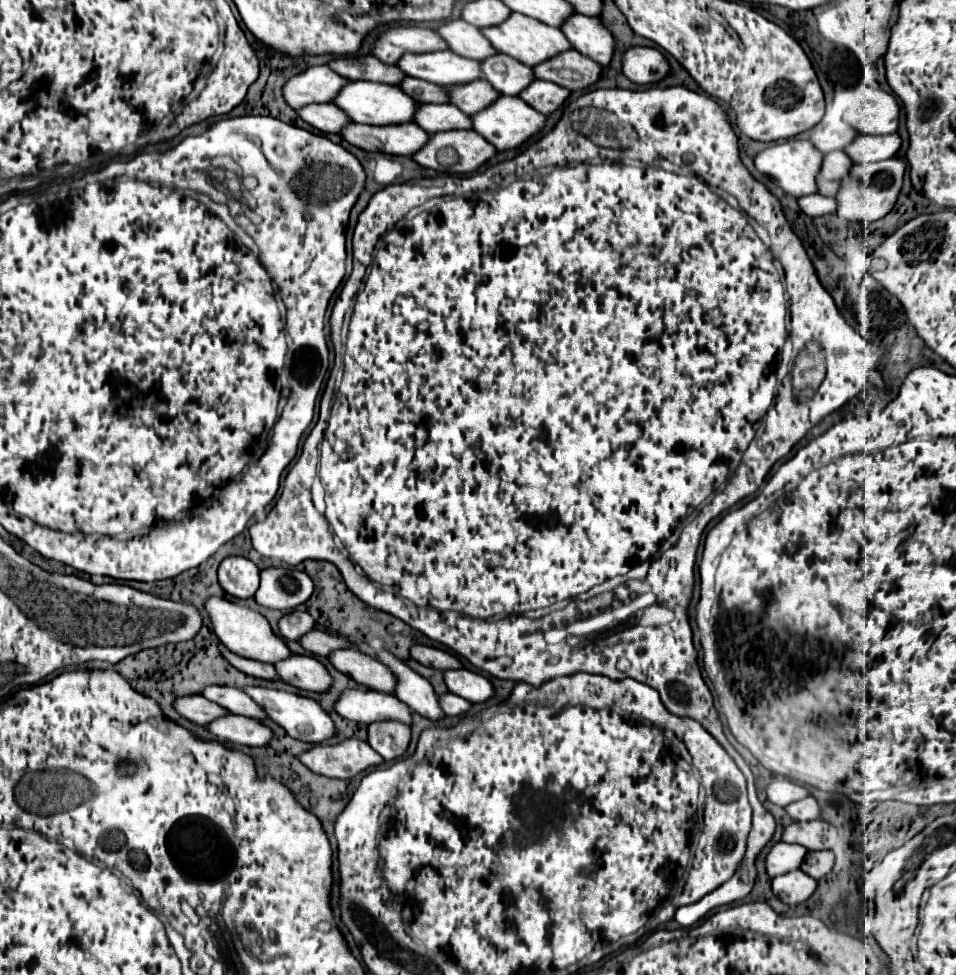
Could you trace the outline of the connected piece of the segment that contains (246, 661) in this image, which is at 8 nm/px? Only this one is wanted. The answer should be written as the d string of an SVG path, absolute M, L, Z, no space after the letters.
M219 644L219 652L231 666L241 670L243 674L249 674L249 676L255 676L255 678L265 678L265 680L277 680L273 664L265 664L265 662L257 662L257 660L251 660L251 658L237 656L231 650L227 650L223 644Z

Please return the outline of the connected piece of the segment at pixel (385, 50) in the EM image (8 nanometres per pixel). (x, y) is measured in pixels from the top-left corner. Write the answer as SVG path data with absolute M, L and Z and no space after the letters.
M393 26L379 34L371 54L383 64L393 64L403 52L435 52L443 48L447 48L447 44L443 44L443 40L439 40L429 28Z

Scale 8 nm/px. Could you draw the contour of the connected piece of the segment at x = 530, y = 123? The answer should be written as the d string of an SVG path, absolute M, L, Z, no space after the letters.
M499 96L497 100L493 100L487 108L479 110L477 114L469 116L471 118L471 124L473 124L473 130L479 132L487 142L491 142L497 150L509 150L509 148L515 148L519 144L523 144L531 134L535 134L543 122L545 122L545 116L535 112L529 104L525 104L523 100L519 100L517 96Z

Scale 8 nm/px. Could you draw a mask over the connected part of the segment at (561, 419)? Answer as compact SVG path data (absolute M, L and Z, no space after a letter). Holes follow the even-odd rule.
M651 86L651 88L645 88L645 90L623 90L623 88L599 88L599 90L593 90L593 92L587 92L587 94L583 94L583 96L579 96L579 100L575 100L575 102L569 102L569 104L567 104L567 106L565 106L565 108L563 108L563 116L561 116L561 120L559 120L559 122L557 122L557 124L555 124L555 128L553 128L553 130L551 130L551 132L547 132L547 134L545 134L545 136L543 136L543 138L539 138L539 140L537 140L537 142L533 142L533 144L529 144L529 148L527 148L527 150L525 150L525 152L527 152L527 154L529 154L529 152L533 152L533 150L539 150L539 152L541 152L541 150L545 150L545 160L549 160L549 164L551 164L551 166L553 166L553 164L557 164L557 166L555 166L555 168L553 168L553 170L551 170L551 172L539 172L539 174L535 174L535 176L529 176L529 178L519 178L519 180L515 180L515 182L511 182L511 184L507 184L507 186L503 186L503 184L505 184L505 180L501 180L501 182L499 182L499 186L497 186L497 184L495 184L495 172L499 172L499 174L501 174L501 176L505 176L505 174L507 174L507 172L515 172L515 168L519 168L519 174L523 174L523 172L535 172L535 168L541 168L541 164L539 164L539 166L527 166L527 164L525 164L525 162L521 162L521 164L519 164L519 162L517 162L517 158L513 158L513 160L509 160L509 162L503 162L503 164L501 164L501 166L499 166L499 168L495 168L495 170L489 170L489 172L485 172L485 174L487 174L487 176L485 176L485 174L483 174L483 176L481 176L481 174L479 174L479 176L469 176L469 178L465 178L465 176L455 176L455 178L461 178L461 180L449 180L449 182L447 182L447 184L445 184L445 186L443 186L443 188L425 188L425 186L421 186L421 184L417 184L417 182L405 182L405 184L391 184L391 186L385 186L385 188L383 188L383 190L379 190L379 192L375 192L375 194L373 194L373 198L371 198L371 200L369 200L369 204L367 204L367 208L365 208L365 210L363 210L363 212L361 212L361 216L359 216L359 222L357 222L357 228L355 228L355 236L353 236L353 258L357 258L357 262L361 262L361 266L355 266L355 268L363 268L363 266L365 266L365 262L371 262L371 272L369 272L369 276L367 276L367 280L365 280L365 286L363 286L363 290L361 290L361 292L359 292L359 294L357 294L357 296L355 296L355 304L353 304L353 314L351 314L351 324L349 324L349 334L347 334L347 344L345 344L345 347L344 347L344 344L343 344L343 342L342 342L342 339L341 339L341 330L342 330L342 326L341 326L341 327L332 327L332 326L331 326L331 336L333 336L333 338L330 338L330 340L331 340L331 342L332 342L332 344L333 344L333 349L334 349L334 353L335 353L335 362L334 362L334 366L333 366L333 368L332 368L332 370L331 370L331 372L330 372L330 374L335 374L335 375L336 375L336 374L337 374L337 372L336 372L336 370L340 370L340 369L341 369L341 368L342 368L342 367L343 367L343 362L345 362L345 374L343 374L343 382L341 382L341 386L339 386L339 390L337 390L337 392L336 392L336 387L335 387L335 388L333 388L333 387L332 387L332 386L327 386L327 387L325 387L325 389L324 389L324 391L323 391L323 394L322 394L322 398L321 398L321 401L329 401L329 402L321 402L321 404L320 404L320 411L319 411L319 418L318 418L318 421L317 421L317 424L315 424L315 428L313 428L313 430L311 430L311 432L309 432L309 436L307 436L307 438L305 438L305 442L303 442L303 447L302 447L302 450L301 450L301 456L299 456L299 460L297 460L297 464L295 464L295 466L293 466L293 468L291 468L291 470L289 470L289 472L287 472L287 478L285 478L285 486L283 486L283 494L281 494L281 498L279 498L279 500L277 500L277 504L275 504L275 508L273 508L273 510L271 510L271 512L269 512L269 514L267 514L267 518L265 518L265 520L263 520L263 522L257 522L257 524L253 524L253 526L251 526L251 528L249 528L249 532L251 532L251 542L252 542L252 545L253 545L253 548L255 548L255 550L257 550L257 552L259 552L259 554L261 554L261 556L265 556L265 558L271 558L271 560L275 560L275 562L279 562L279 564L289 564L289 566L297 566L297 564L301 564L301 562L303 562L303 560L307 560L307 559L314 559L314 560L326 560L326 561L329 561L329 562L331 562L331 563L333 563L333 564L334 564L334 565L335 565L335 566L337 566L337 568L339 568L339 572L341 572L341 574L343 574L343 580L345 580L345 584L347 584L347 588L349 588L349 590L351 590L351 592L353 592L353 594L355 594L355 596L359 596L359 598L361 598L361 600L363 600L363 602L365 602L365 604L369 604L369 606L371 606L371 608L377 608L377 610L383 610L383 612L387 612L387 614L393 614L393 616L397 616L397 618L401 618L401 620L403 620L403 622L405 622L405 624L409 624L409 626L411 626L411 628L415 628L415 630L419 630L419 632L423 632L423 634L425 634L425 636L429 636L429 638L431 638L431 640L435 640L435 642L441 642L441 644L445 644L445 646L447 646L447 648L451 648L451 650L453 650L453 652L457 652L457 654L459 654L459 656L463 656L463 658L467 658L467 660L469 660L469 662L471 662L471 664L473 664L473 666L477 666L477 668L479 668L479 670L483 670L483 672L487 672L487 674L491 674L491 676L495 676L495 678L503 678L503 680L515 680L515 682L519 682L519 680L523 680L523 682L527 682L527 684L531 684L531 686L539 686L539 684L543 684L543 682L545 682L545 680L551 680L551 678L555 678L555 676L569 676L569 674L573 674L573 672L589 672L589 674L603 674L603 676L609 676L609 678L613 678L613 680L621 680L621 678L633 678L633 680L637 680L637 682L643 682L643 684L647 684L647 686L651 686L651 688L655 688L655 690L657 690L657 692L659 692L659 694L661 694L661 702L663 702L663 704L665 704L665 708L667 708L667 710L669 710L669 712L673 712L673 714L677 714L677 716L689 716L689 718L695 718L695 720L699 720L699 722L701 722L701 724L703 724L703 728L705 728L705 730L707 730L707 732L709 732L709 734L711 734L711 736L713 736L713 738L715 738L715 740L717 740L717 742L719 742L719 744L721 744L721 746L723 746L723 748L725 748L725 750L727 750L727 754L729 754L729 756L731 756L731 758L733 758L733 760L735 760L735 762L737 762L737 766L739 766L739 770L741 770L741 772L743 772L743 774L745 774L745 778L747 778L747 788L749 788L749 804L751 804L751 808L753 808L753 828L751 828L751 832L749 832L749 838L747 838L747 852L745 852L745 856L743 856L743 860L741 860L741 864L739 864L739 868L737 868L737 872L735 872L735 876L731 876L731 880L727 880L727 884L723 884L723 888L717 888L717 890L715 890L715 892L711 892L711 893L709 893L709 894L706 894L706 895L705 895L705 896L703 896L703 900L699 900L699 904L691 904L691 906L683 906L683 908L677 908L677 912L675 912L675 920L677 920L677 922L679 922L679 924L681 924L681 926L693 926L693 924L695 924L695 922L697 922L697 920L701 920L701 918L703 918L703 916L705 916L705 914L707 914L707 912L709 912L709 910L713 910L713 908L719 908L719 906L723 906L723 904L731 904L731 902L735 902L735 900L741 900L741 898L745 898L745 896L747 896L747 894L749 894L749 892L751 892L751 888L753 888L753 882L755 882L755 876L757 876L757 870L755 870L755 858L757 858L757 854L759 854L759 850L761 850L761 848L763 848L763 846L765 846L765 844L767 844L767 842L769 842L769 840L771 840L771 836L773 836L773 832L775 832L775 818L773 818L773 816L771 816L771 814L769 814L769 812L767 812L767 810L765 810L765 808L763 808L763 804L761 804L761 802L759 802L759 798L757 798L757 794L755 794L755 786L753 786L753 774L751 774L751 770L749 770L749 766L747 766L747 762L745 762L745 760L743 760L743 758L741 758L741 754L739 754L739 752L737 752L737 750L735 750L735 748L733 748L733 746L731 746L731 744L729 744L729 740L727 740L727 738L725 738L725 734L723 734L723 728L721 728L721 722L719 722L719 718L717 718L717 710L715 710L715 708L713 708L713 698L711 698L711 692L709 692L709 688L707 688L707 684L705 684L705 682L703 682L703 678L701 678L701 672L699 672L699 666L697 666L697 652L695 652L695 648L693 648L693 640L691 640L691 626L689 626L689 620L687 620L687 604L689 604L689 600L691 600L691 594L693 594L693 570L695 570L695 556L697 556L697 548L699 548L699 542L701 542L701 534L703 534L703 530L705 530L705 526L707 526L707 524L709 524L709 522L711 522L711 520L713 520L713 518L717 518L717 516L719 516L719 514L721 514L721 512L723 512L723 510L729 510L729 508L731 508L731 506L733 506L733 504L737 504L737 502L739 502L739 500L743 500L743 498L747 498L747 496L751 496L751 494L753 494L753 492L755 492L755 490L757 490L757 488L759 488L759 486L761 486L761 482L763 482L763 480L765 480L765 476L767 476L767 472L769 472L769 470L771 470L771 466L773 466L773 464L775 464L775 462L777 462L777 460L781 460L781 458L783 458L783 456L787 456L787 454L789 454L789 450L791 450L791 448L793 448L793 446L795 446L795 444L797 444L797 442L799 442L799 440L801 440L801 438L803 438L803 436L805 436L805 434L807 434L807 432L809 432L809 430L811 430L811 428L813 428L813 426L815 426L815 424L817 424L817 422L819 422L819 420L821 420L821 418L825 418L825 416L827 416L827 414L831 414L831 412L835 412L835 410L837 410L837 408L841 408L841 406L843 406L843 404L845 404L845 402L849 402L849 400L851 400L851 398L855 398L855 396L857 396L857 394L859 394L859 392L861 392L861 390L863 390L863 386L865 386L865 384L867 384L867 372L869 372L869 370L871 370L871 368L873 368L873 366L875 366L875 364L877 364L877 362L879 362L879 354L877 354L877 352L873 352L873 348L871 348L871 344L869 344L869 342L867 342L867 340L865 340L865 338L863 338L863 336L861 336L861 334L859 334L859 332L857 332L857 330L855 330L855 328L853 328L853 326L849 326L849 324L847 324L847 322L845 322L845 318L843 318L843 316L841 316L841 312L839 312L839 310L837 310L837 300L835 300L835 298L831 298L831 294L829 294L829 292L827 292L827 290L825 290L825 288L823 288L823 286L821 286L821 282L819 282L819 278L817 278L817 274L815 274L815 270L813 270L813 264L811 264L811 262L809 262L809 258L807 258L807 252L805 252L805 248L803 248L803 246L801 246L801 240L799 240L799 238L797 238L797 236L795 236L795 234L793 234L793 230L791 230L791 226L789 226L789 224L787 224L787 220L785 220L785 216L783 216L783 212L781 212L781 206L779 206L779 200L777 200L777 198L775 198L775 196L773 196L773 194L771 194L771 192L769 192L769 190L767 190L767 188L765 188L765 186L763 186L763 184L761 184L761 182L757 182L757 180L755 180L755 178L753 178L753 176L751 176L751 174L749 174L749 172L747 172L747 168L745 168L745 166L743 166L743 164L741 164L741 160L739 160L739 148L737 148L737 136L735 136L735 132L733 132L733 128L731 128L731 124L729 124L729 120L727 120L727 116L725 116L725 112L723 112L723 110L721 110L721 108L719 108L719 104L717 104L717 102L713 102L713 100L711 100L711 98L709 98L709 96L703 96L703 94L697 94L697 92L691 92L691 90L687 90L687 88L685 88L685 86L671 86L671 88L657 88L657 86ZM569 112L573 112L573 116L577 116L577 118L579 118L579 128L581 128L581 132L583 132L583 134L585 134L585 136L583 136L583 134L579 134L579 132L575 132L575 130L573 130L573 128L571 128L571 124L569 124ZM591 112L595 112L595 116L605 116L605 124L607 124L607 116L609 116L609 120L611 120L611 118L613 118L613 114L615 114L615 116L617 116L617 120L621 120L621 122L627 122L627 124L631 124L631 126L633 126L633 128L631 128L631 126L627 126L627 130L629 130L629 132L633 132L633 130L635 130L635 132L633 132L633 134L627 134L627 136L617 136L617 138L631 138L631 142L635 142L635 138L637 138L637 141L636 141L636 142L635 142L635 143L634 143L634 145L633 145L633 147L631 147L631 148L625 148L625 150L623 150L623 148L619 148L619 152L615 152L615 150L613 150L613 148L601 148L601 146L595 146L595 144L593 144L593 142L591 142L591 140L589 140L589 134L587 134L587 128L589 128L589 126L591 126L591 130L595 130L595 128L599 128L599 122L597 122L597 126L593 126L593 122L591 122L591 124L589 124L589 122L585 122L585 118L587 118L587 114L589 114L589 118L591 118ZM629 154L635 154L635 159L636 159L636 160L640 160L640 161L641 161L641 162L643 162L643 163L645 163L645 164L647 164L647 165L651 165L651 164L652 164L652 162L653 162L653 160L659 160L659 159L664 159L664 158L665 158L665 160L668 160L668 161L670 161L670 162L671 162L671 163L672 163L672 164L673 164L673 165L672 165L672 167L670 167L670 169L668 169L668 168L667 168L667 167L658 167L658 166L657 166L657 165L653 165L653 166L647 166L647 168L639 168L639 166L629 166L629 164L623 164L623 162L619 162L619 160L617 160L617 158L619 158L619 156L625 156L625 158L627 158L627 156L629 156ZM459 182L463 182L463 186L465 186L465 182L475 182L475 184L473 184L473 188L471 188L471 190L473 190L473 192L467 192L467 190L463 190L463 196L461 196L461 194L459 194L459 192L461 192L461 184L459 184ZM443 194L459 194L459 196L457 196L457 198L453 198L453 200L449 200L449 202L441 202L441 204L437 204L437 206L433 206L433 208L431 208L431 210L425 210L425 212L421 212L421 214L417 214L417 216L415 216L415 218L413 218L413 220L407 220L407 222L405 222L405 226L403 226L403 228L397 228L397 226L395 226L395 222L397 222L397 220L401 220L401 218L403 218L403 216L405 216L405 214L407 214L407 212L409 212L409 210L411 210L411 208L415 208L415 204L419 204L419 206L421 206L421 204L423 204L423 202L427 202L427 196L431 196L431 198L433 198L433 196L443 196ZM748 216L751 216L751 218L753 218L753 220L755 220L755 222L759 222L759 224L761 224L761 226L763 226L763 228L765 228L765 230L767 230L767 232L769 232L769 238L771 238L771 252L775 252L775 256L777 256L777 258L779 258L779 262L781 262L781 264L783 264L783 270L785 270L785 280L787 280L787 292L786 292L786 288L785 288L785 285L784 285L784 283L783 283L783 280L781 280L781 276L779 276L779 272L777 272L777 268L775 268L775 264L773 264L773 256L771 256L771 252L769 252L769 248L765 248L765 246L763 246L763 242L761 242L761 240L759 240L759 238L757 238L757 234L755 234L755 230L753 230L753 228L751 228L751 224L749 224L749 219L748 219ZM379 238L381 238L381 246L379 246L379 250L377 250L377 252L376 252L376 254L375 254L375 258L373 258L373 260L371 260L371 254L373 254L373 248L375 248L375 244L377 244L377 242L379 242ZM790 298L791 298L791 342L792 342L792 345L793 345L793 352L794 352L794 353L799 353L799 352L801 352L801 351L802 351L802 350L803 350L803 349L805 349L805 347L806 347L806 345L807 345L807 344L809 344L809 343L810 343L810 342L813 342L813 344L819 344L819 346L821 346L821 350L823 350L823 354L825 354L825 362L827 362L827 376L825 376L825 380L823 380L823 382L821 382L821 386L819 386L819 390L817 390L817 394L815 394L815 396L813 396L813 400L811 400L811 402L807 402L807 404L795 404L795 399L794 399L794 392L793 392L793 386L792 386L792 380L791 380L791 376L790 376L790 375L788 375L788 377L787 377L787 376L786 376L786 377L785 377L785 378L784 378L784 379L783 379L783 381L782 381L782 384L781 384L781 386L780 386L780 387L779 387L779 389L778 389L778 394L777 394L777 396L776 396L776 398L775 398L775 403L774 403L774 405L773 405L773 408L771 408L771 410L769 410L769 412L767 412L767 408L769 408L769 404L771 404L771 396L773 396L773 378L775 378L775 368L777 368L777 358L778 358L778 356L779 356L779 353L780 353L780 352L781 352L781 348L783 348L783 344L785 344L785 338L787 338L787 335L788 335L788 334L787 334L787 328L786 328L786 323L785 323L785 319L786 319L786 316L787 316L787 314L788 314L788 313L789 313L789 307L790 307ZM765 412L767 412L767 420L765 420L765 422L767 422L767 424L765 424L765 432L763 432L763 434L761 434L761 436L759 436L759 440L756 440L756 444L754 444L754 445L755 445L755 447L756 447L756 448L747 448L747 446L749 446L749 442L751 442L751 440L753 440L753 436L755 436L755 422L757 422L757 416L763 416L763 414L765 414ZM741 454L743 454L743 455L753 455L753 459L751 459L751 462L747 462L747 464L743 464L743 462L741 462L741 464L739 464L739 460L741 460ZM687 516L695 516L695 518L693 518L693 520L691 520L691 522L689 522L689 524L687 524L687 526L685 526L685 528L683 528L683 530L681 530L681 538L679 538L679 540L677 540L677 544L675 544L675 546L671 546L671 548L669 548L669 550L665 550L665 552L661 552L661 554L659 554L659 552L657 552L657 550L659 550L659 548L661 548L661 544L663 544L663 542L665 542L665 540L667 540L667 538L669 538L669 536L671 536L671 534L673 534L673 532L675 532L675 530L677 530L677 528L679 528L679 524L681 524L681 522L683 522L683 518L687 518ZM650 560L651 560L651 568L649 568L649 574L647 574L647 578L645 578L645 582L647 582L647 584L649 584L649 588L651 588L651 592L648 592L648 593L645 593L645 594L642 594L642 595L640 595L640 594L639 594L639 595L638 595L638 596L637 596L637 597L635 597L635 598L634 598L634 599L632 599L632 600L631 600L631 601L630 601L630 604L629 604L629 605L630 605L630 606L629 606L629 607L632 607L632 608L631 608L631 609L632 609L632 611L634 611L634 610L635 610L635 611L641 611L641 610L644 610L644 609L645 609L645 608L646 608L646 609L645 609L645 610L644 610L644 612L643 612L643 614L642 614L642 616L641 616L641 618L640 618L640 623L638 623L638 624L636 624L636 625L635 625L635 626L633 626L633 627L631 627L631 628L628 628L628 629L625 629L625 630L623 630L623 632L615 632L615 634L611 634L611 636L607 636L607 638L603 638L603 640L601 640L601 642L599 642L599 644L597 644L597 646L593 646L593 644L589 644L589 646L581 646L581 648L573 648L573 650L569 650L569 652L567 652L567 654L557 654L557 658L555 658L555 650L553 650L553 652L551 652L551 650L549 650L549 646L547 646L547 644L545 644L545 640L544 640L544 633L543 633L543 628L541 628L541 620L531 620L531 618L527 618L527 617L525 617L525 616L524 616L524 615L522 615L522 614L523 614L523 612L525 612L525 610L535 610L535 608L543 608L543 606L551 606L551 604L555 604L555 602L557 602L557 600L564 600L564 599L579 599L579 600L587 600L587 599L589 599L589 598L591 598L591 597L593 597L593 596L596 596L596 595L599 595L599 594L601 594L601 593L603 593L603 592L606 592L606 591L612 591L612 590L613 590L613 589L614 589L614 588L615 588L615 587L616 587L616 586L617 586L617 585L618 585L618 584L617 584L617 579L618 579L618 580L619 580L619 579L620 579L620 578L623 578L623 577L625 577L625 576L626 576L626 574L627 574L627 573L628 573L628 572L629 572L629 570L630 570L630 568L631 568L631 567L634 567L634 566L637 566L637 565L639 565L639 564L641 564L641 563L643 563L643 562L645 562L645 561L650 561ZM621 656L625 656L625 658L627 658L627 660L629 660L629 662L631 662L631 668L629 668L629 670L627 670L627 672L621 672L621 670L617 670L617 660L619 660L619 658L621 658Z

